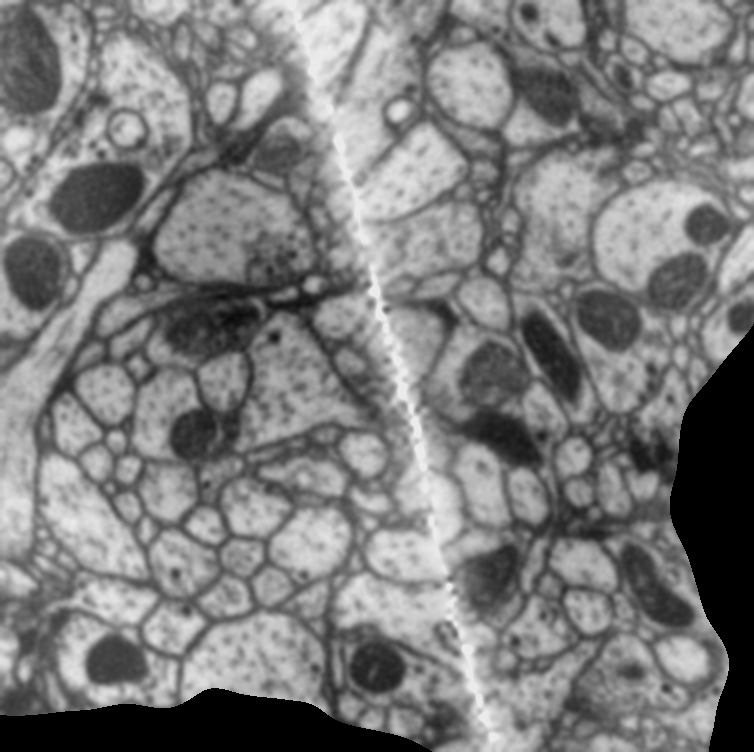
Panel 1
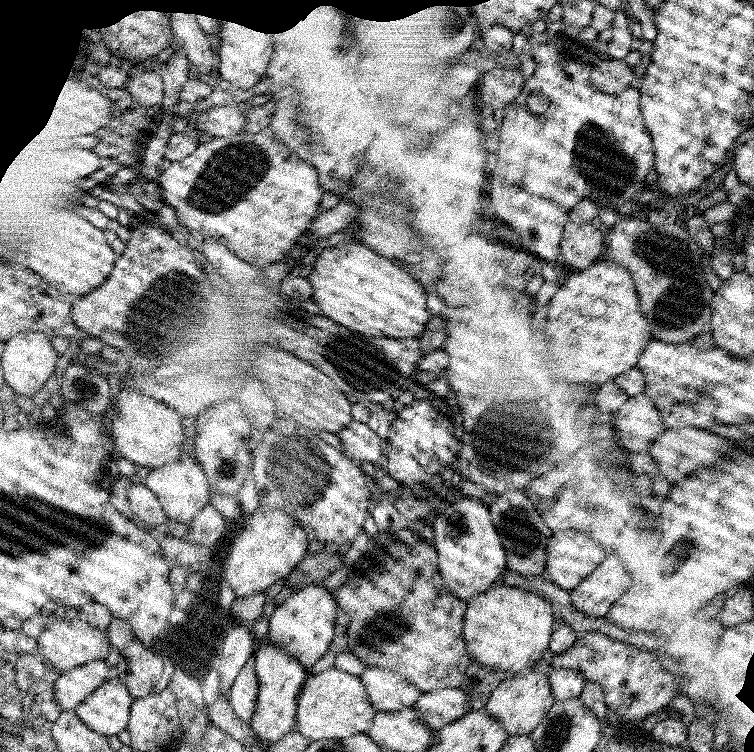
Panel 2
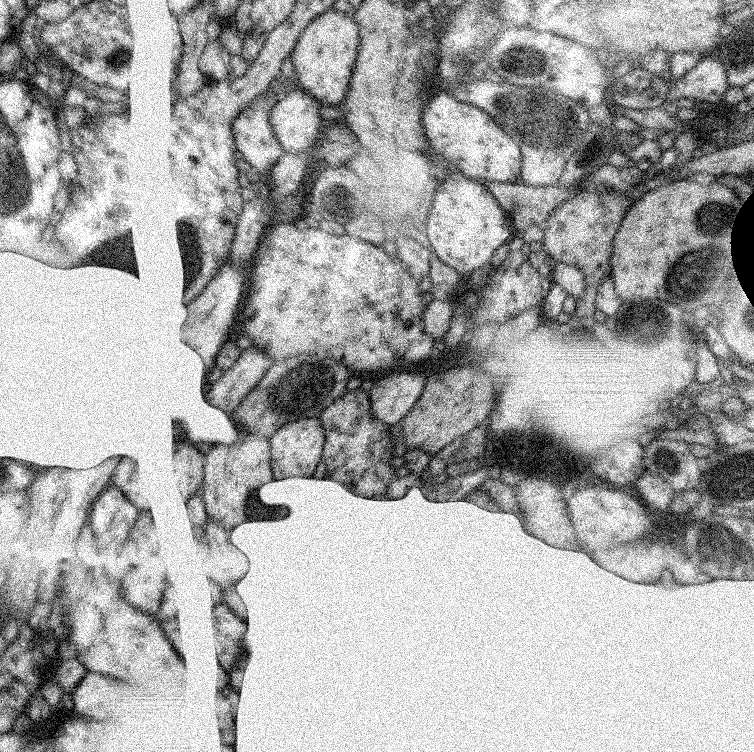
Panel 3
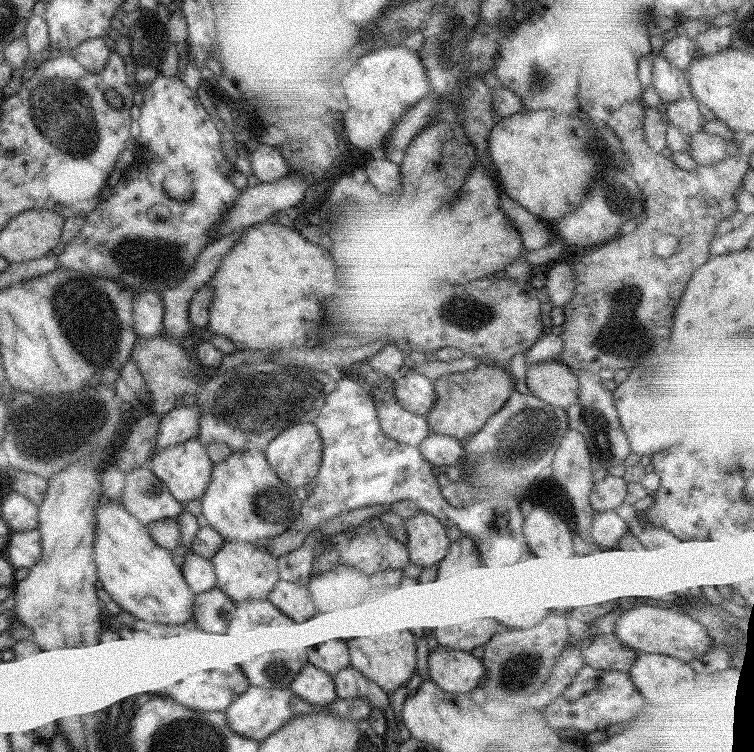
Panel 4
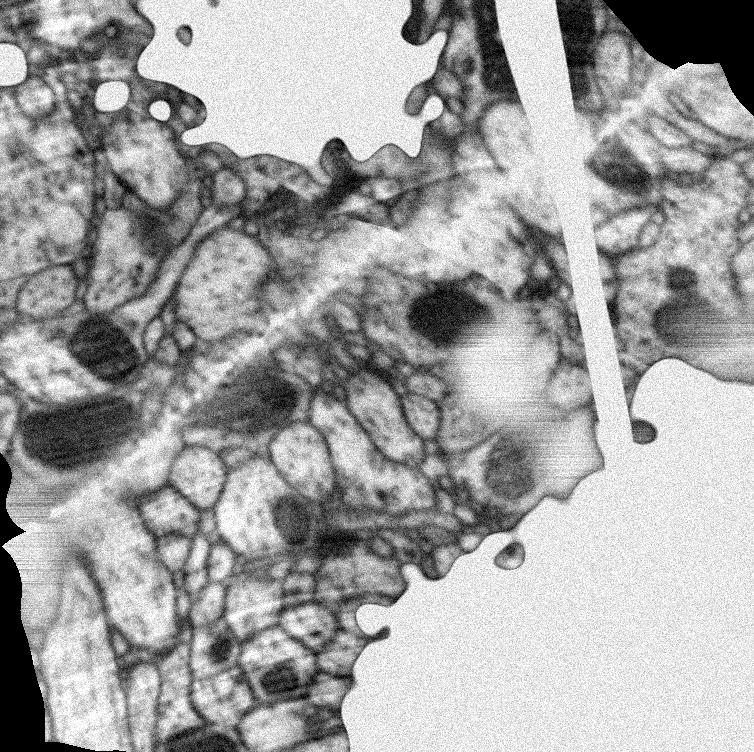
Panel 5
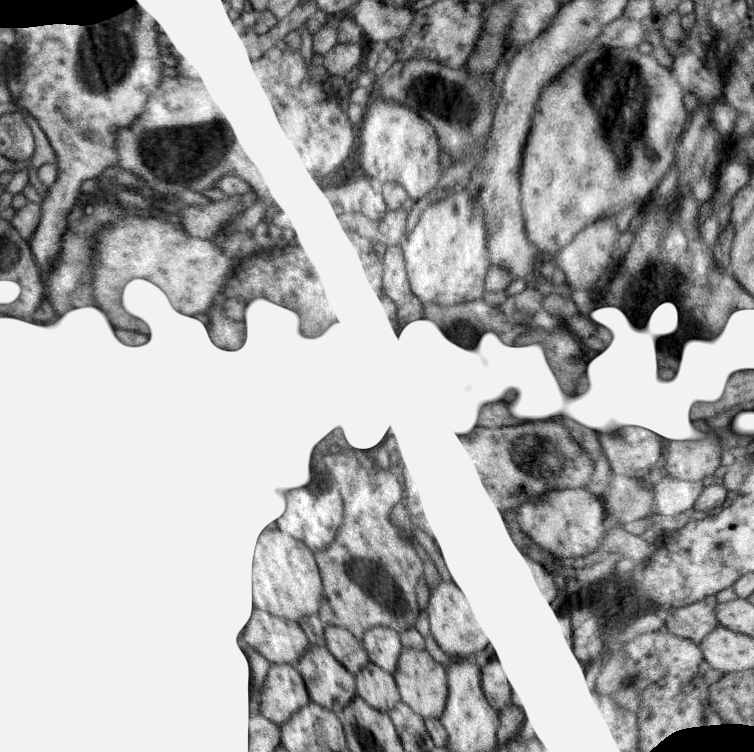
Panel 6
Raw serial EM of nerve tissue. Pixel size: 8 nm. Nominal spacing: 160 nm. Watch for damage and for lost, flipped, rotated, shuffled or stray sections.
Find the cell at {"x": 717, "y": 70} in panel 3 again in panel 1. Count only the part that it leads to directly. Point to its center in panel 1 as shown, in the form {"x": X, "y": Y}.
{"x": 660, "y": 87}

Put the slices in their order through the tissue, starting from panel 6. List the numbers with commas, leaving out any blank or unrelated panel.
6, 2, 5, 4, 1, 3

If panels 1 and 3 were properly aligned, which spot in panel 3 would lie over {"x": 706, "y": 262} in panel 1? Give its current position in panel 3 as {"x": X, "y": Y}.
{"x": 722, "y": 250}

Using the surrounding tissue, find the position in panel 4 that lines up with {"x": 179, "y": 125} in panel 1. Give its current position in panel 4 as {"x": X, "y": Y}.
{"x": 237, "y": 184}

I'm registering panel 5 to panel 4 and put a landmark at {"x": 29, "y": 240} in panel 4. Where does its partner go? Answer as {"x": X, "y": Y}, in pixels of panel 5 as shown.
{"x": 42, "y": 298}

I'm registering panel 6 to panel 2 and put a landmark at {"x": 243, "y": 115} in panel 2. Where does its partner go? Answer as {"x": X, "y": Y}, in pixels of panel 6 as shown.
{"x": 622, "y": 21}

